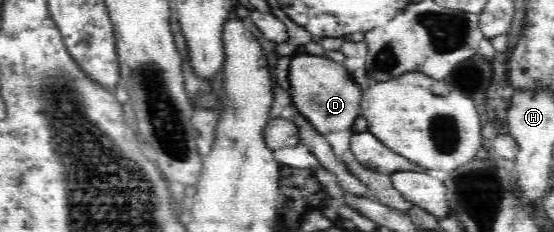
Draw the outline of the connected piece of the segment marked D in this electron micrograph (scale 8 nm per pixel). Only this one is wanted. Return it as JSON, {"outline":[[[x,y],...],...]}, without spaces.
{"outline":[[[301,52],[292,56],[288,81],[291,85],[291,105],[297,108],[305,120],[313,124],[319,134],[349,130],[353,121],[363,114],[361,101],[365,89],[361,89],[354,81],[344,63]]]}

